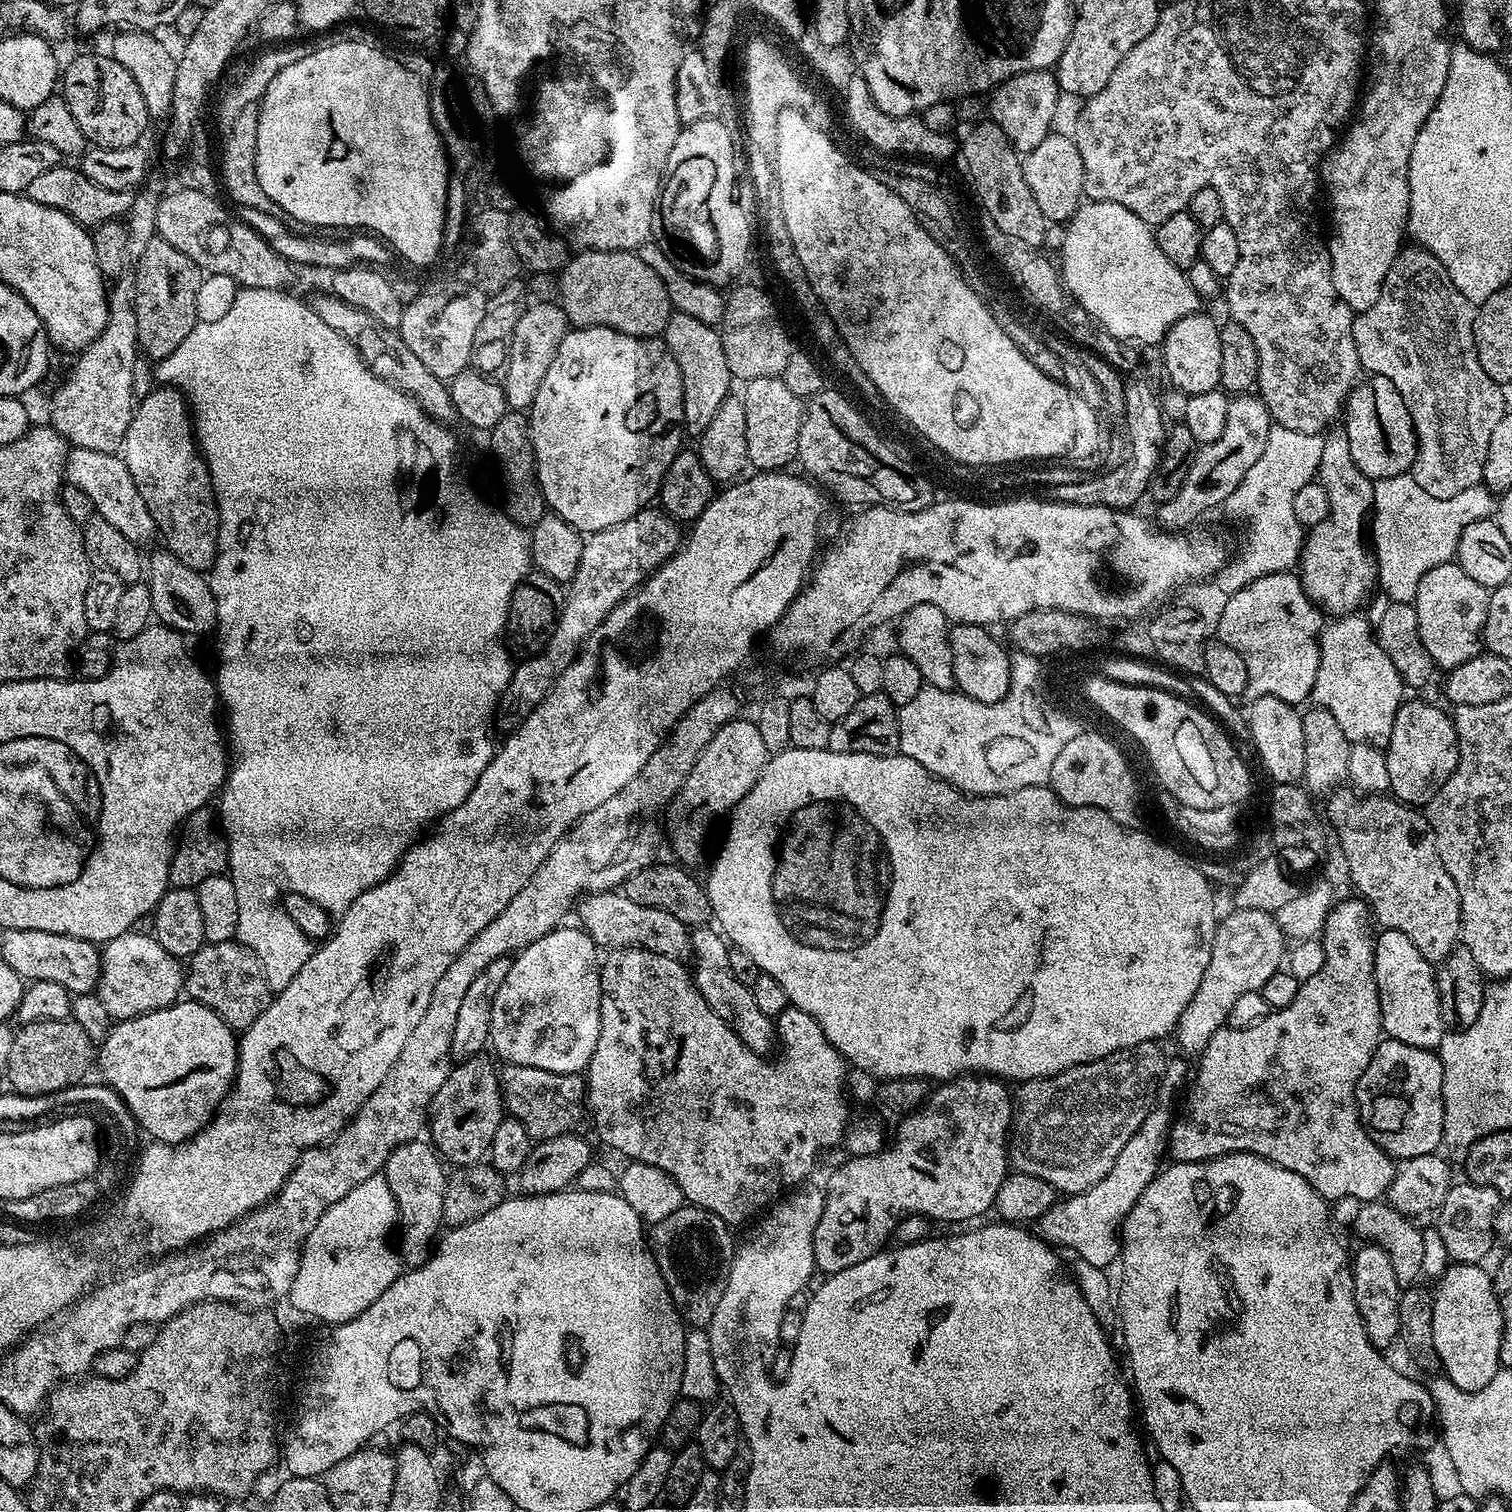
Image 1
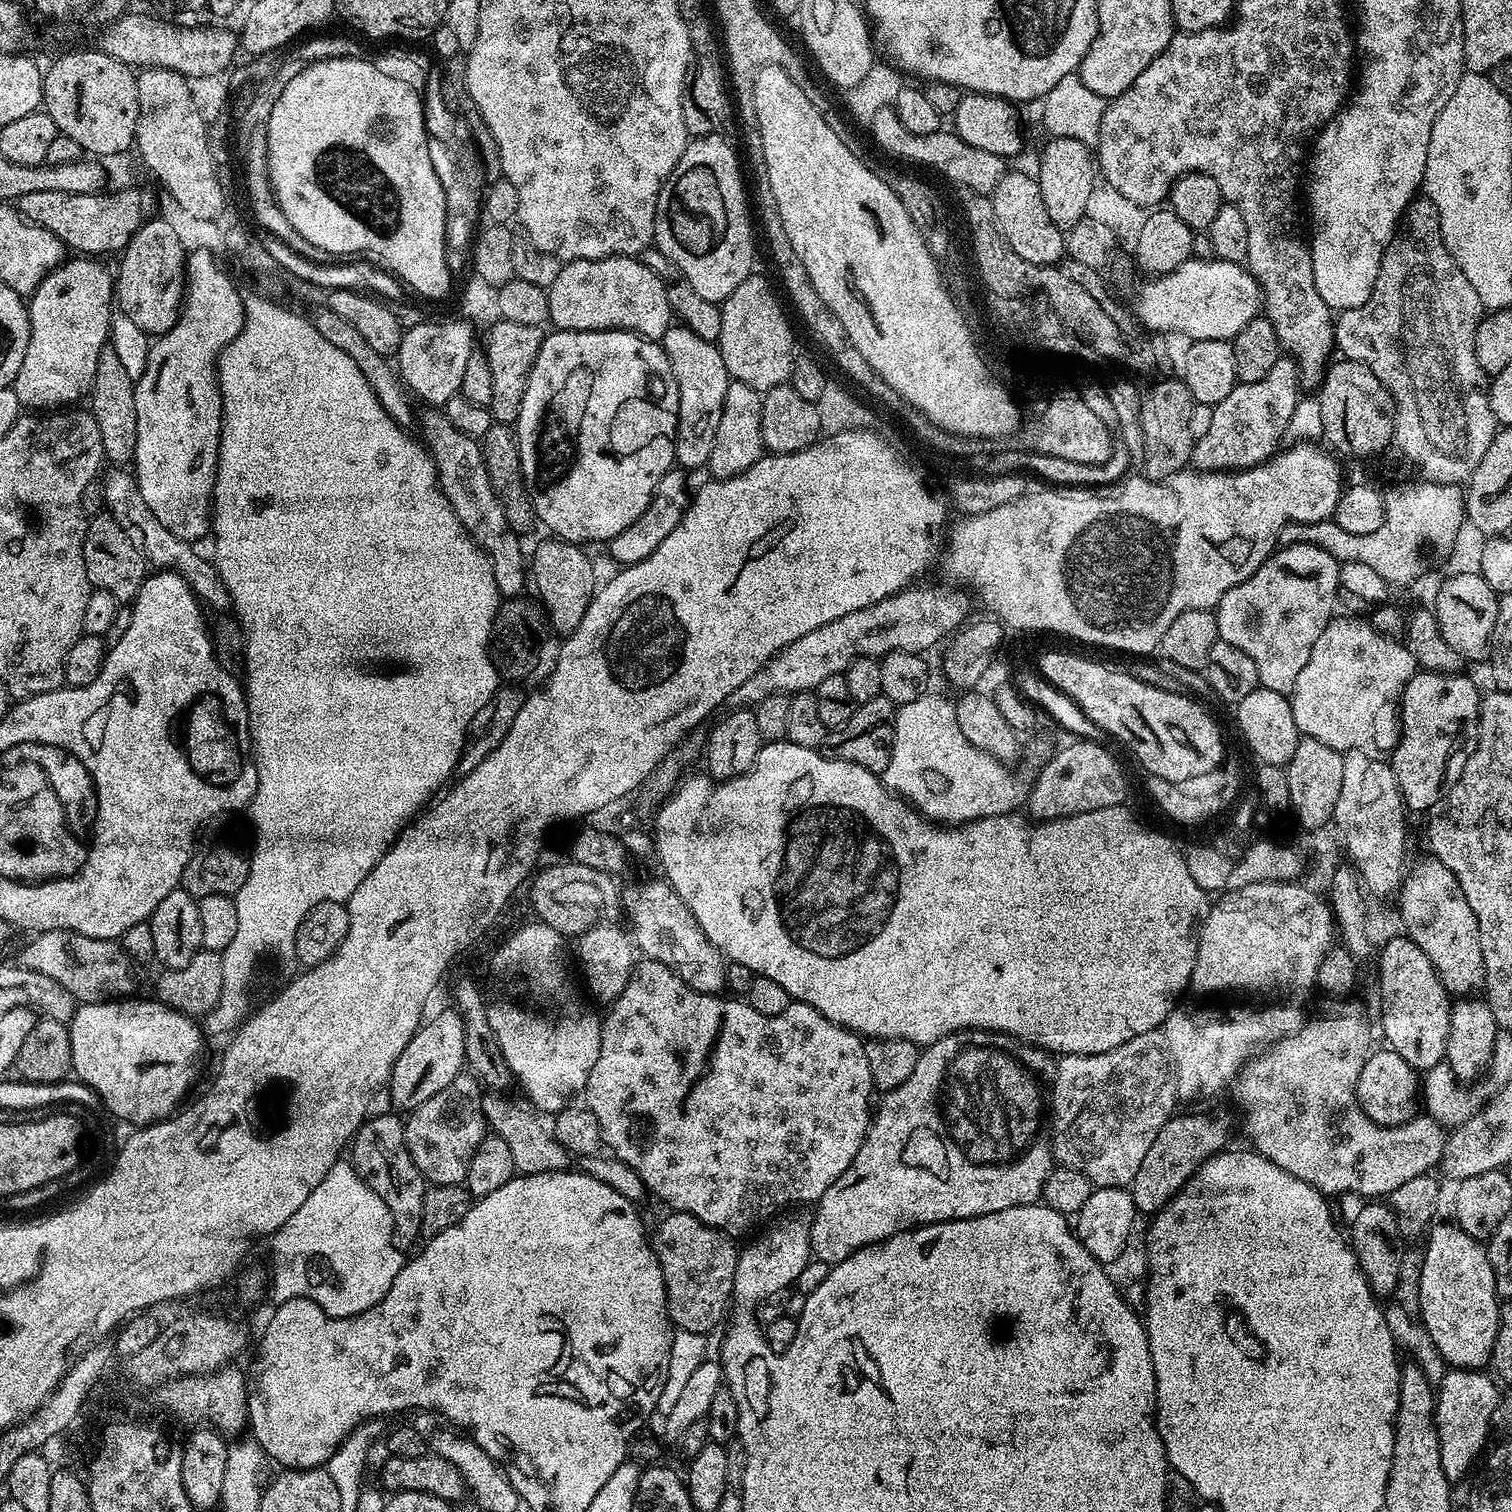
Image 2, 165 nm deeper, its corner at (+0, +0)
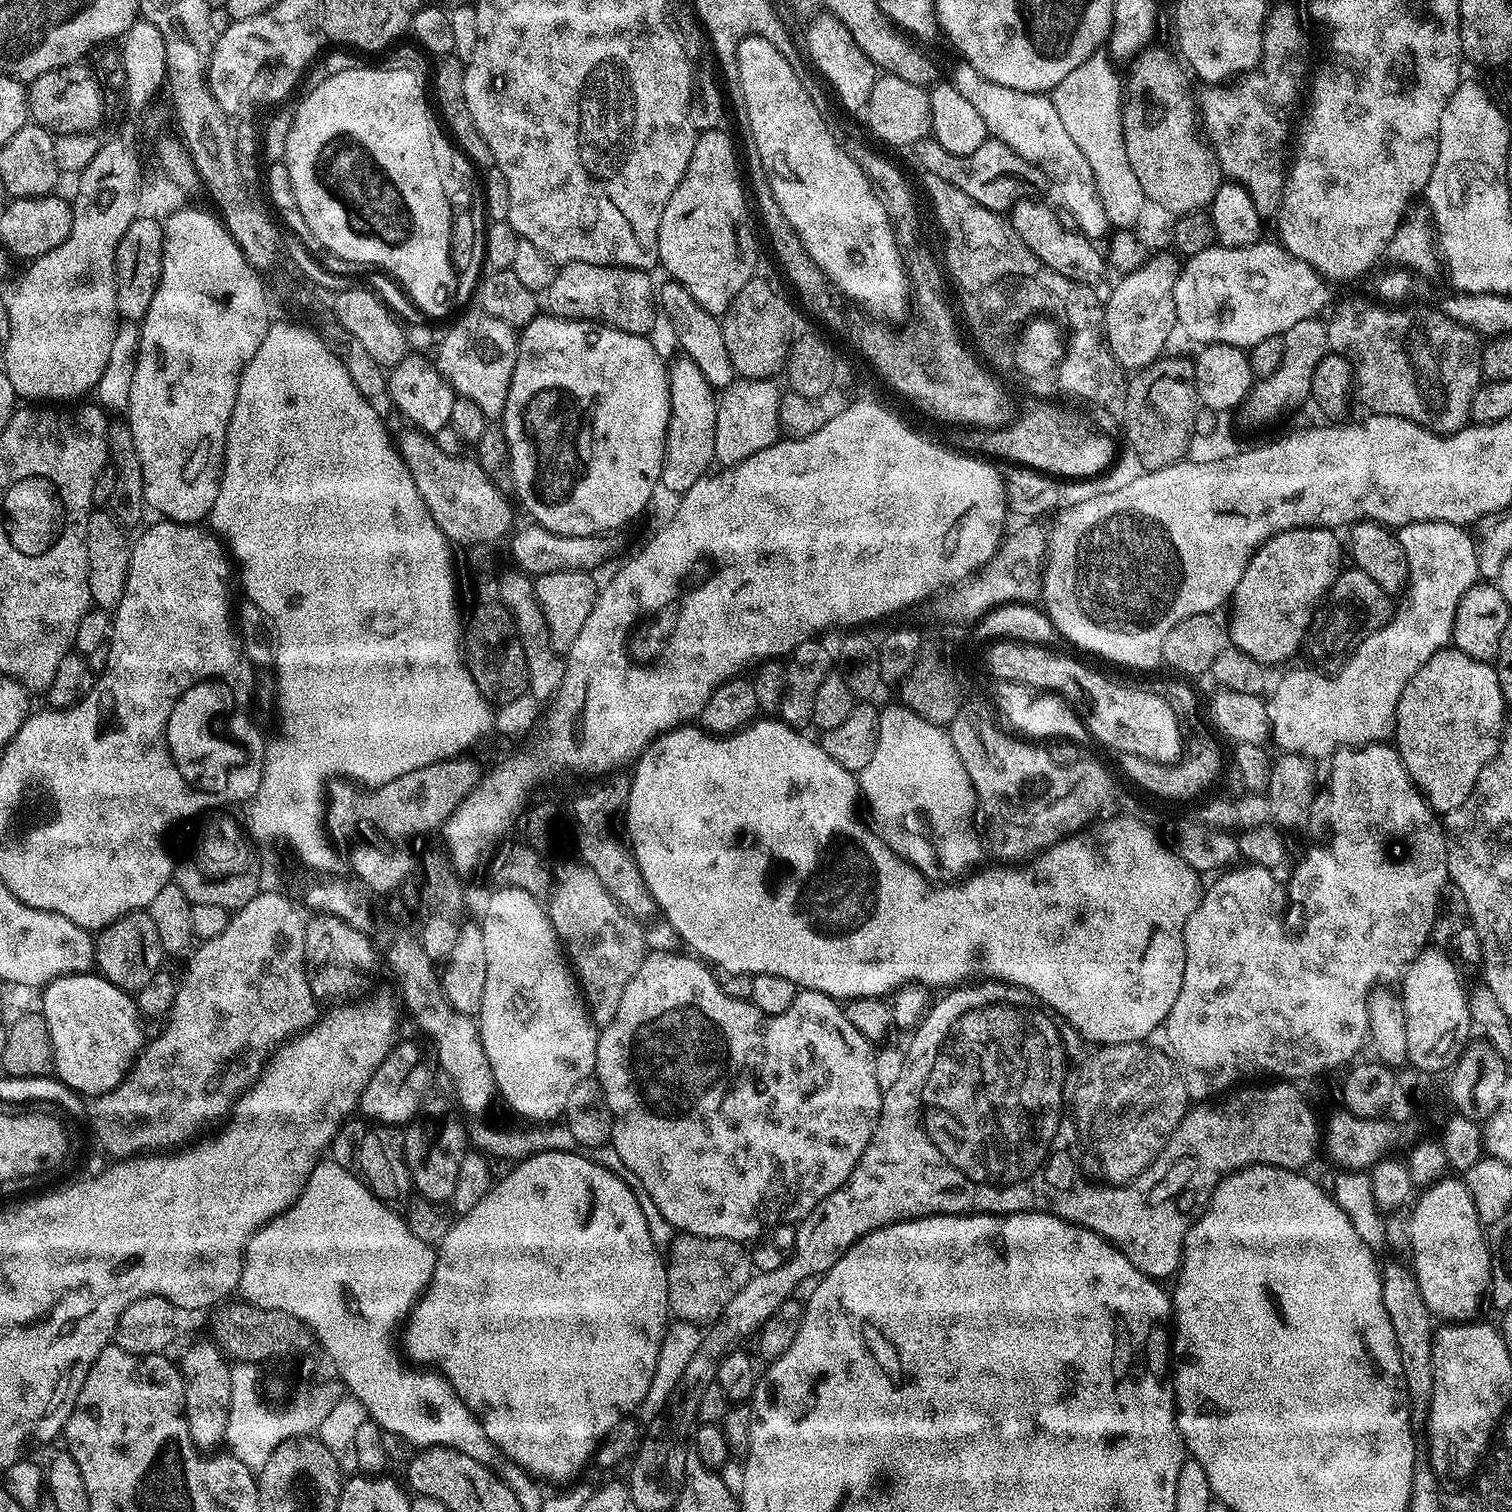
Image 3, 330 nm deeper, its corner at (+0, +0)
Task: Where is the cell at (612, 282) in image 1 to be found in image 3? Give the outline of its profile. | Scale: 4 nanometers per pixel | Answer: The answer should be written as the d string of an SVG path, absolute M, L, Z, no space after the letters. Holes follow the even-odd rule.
M574 262L563 265L557 271L554 282L550 282L546 293L546 308L551 315L566 320L590 320L617 328L620 332L629 332L635 336L648 336L651 328L658 320L658 300L654 295L654 284L647 271L638 268L617 268L611 264L591 264L590 262Z

